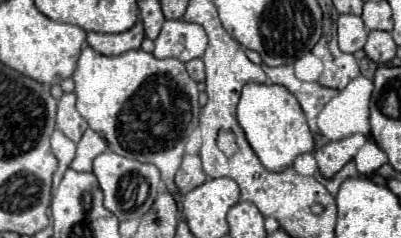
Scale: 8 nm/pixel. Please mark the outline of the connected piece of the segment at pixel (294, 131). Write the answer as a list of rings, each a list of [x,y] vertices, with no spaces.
[[[246,84],[238,104],[238,122],[256,156],[270,172],[282,172],[294,164],[296,156],[314,152],[314,136],[306,124],[302,108],[284,86]]]

